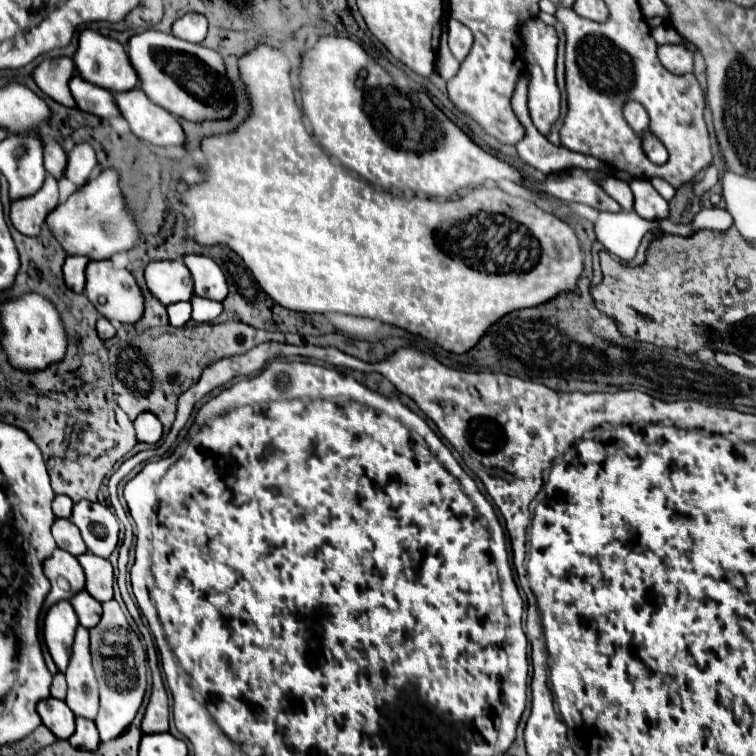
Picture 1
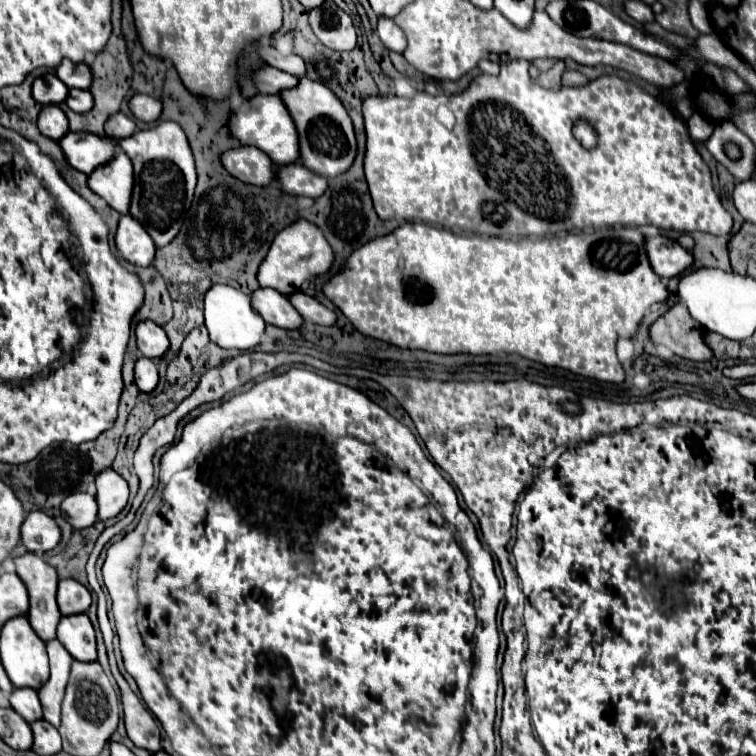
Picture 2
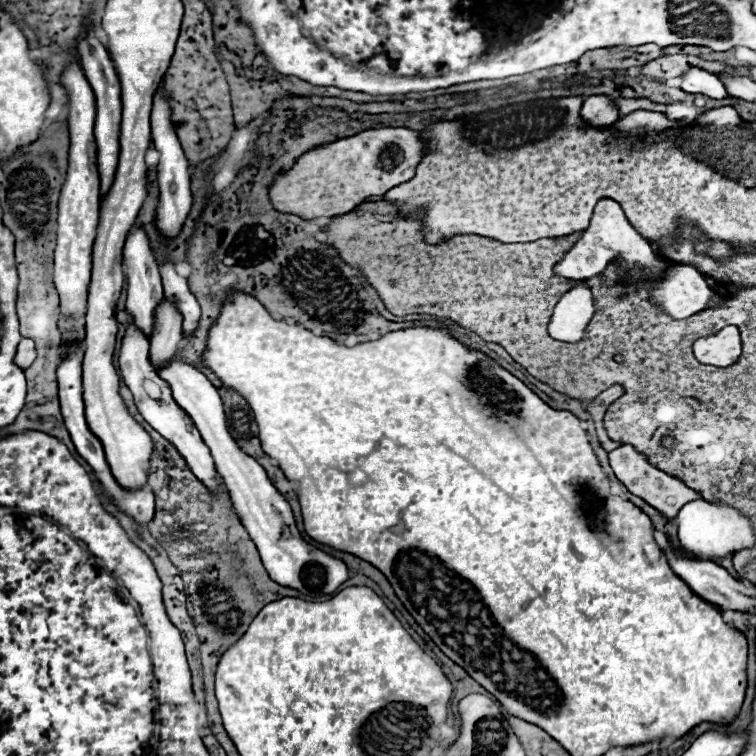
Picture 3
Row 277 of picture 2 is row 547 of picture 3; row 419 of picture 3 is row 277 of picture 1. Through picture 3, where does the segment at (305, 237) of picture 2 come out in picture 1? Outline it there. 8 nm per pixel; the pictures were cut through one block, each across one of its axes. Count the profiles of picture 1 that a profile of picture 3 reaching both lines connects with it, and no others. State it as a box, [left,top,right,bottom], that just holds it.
[182,254,228,302]

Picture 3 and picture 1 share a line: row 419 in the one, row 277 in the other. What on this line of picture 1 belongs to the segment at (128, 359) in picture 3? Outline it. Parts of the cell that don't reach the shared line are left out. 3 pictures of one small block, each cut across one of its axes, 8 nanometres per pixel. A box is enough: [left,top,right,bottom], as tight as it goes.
[144,260,192,304]

